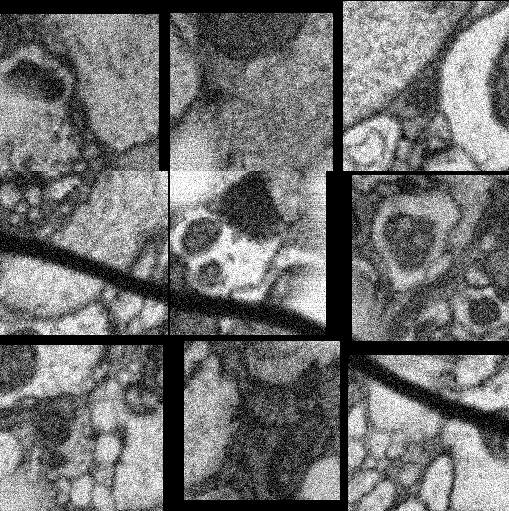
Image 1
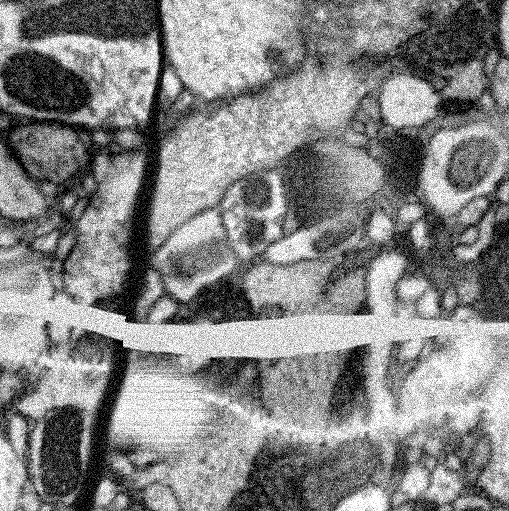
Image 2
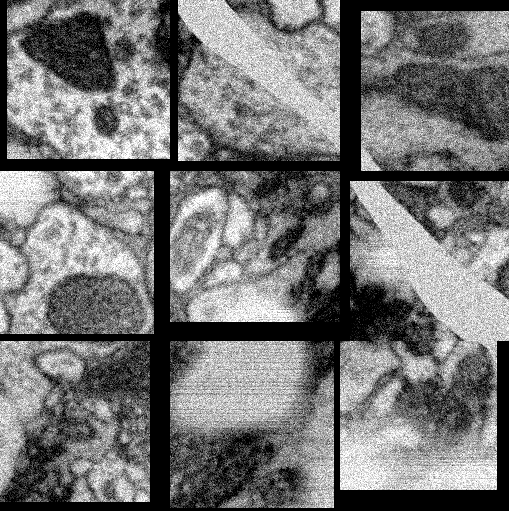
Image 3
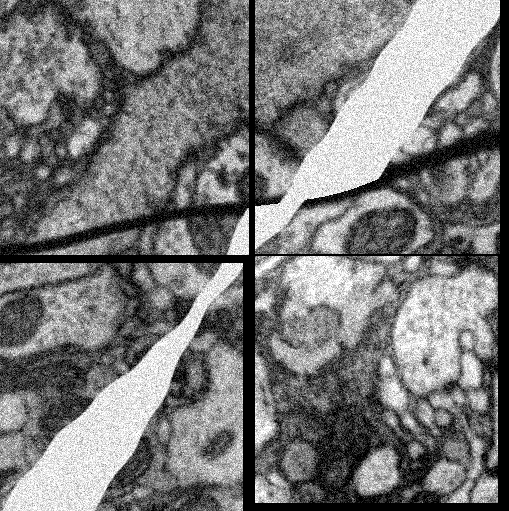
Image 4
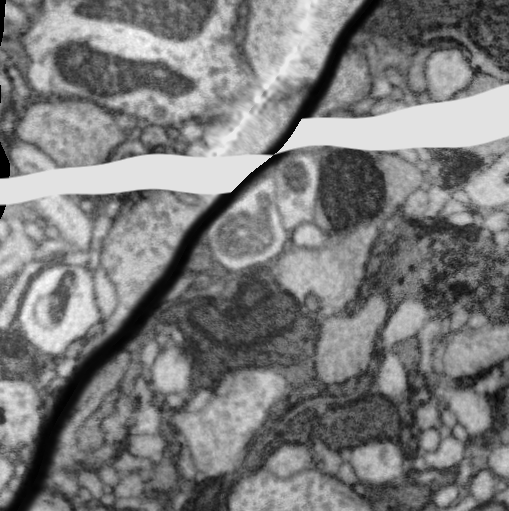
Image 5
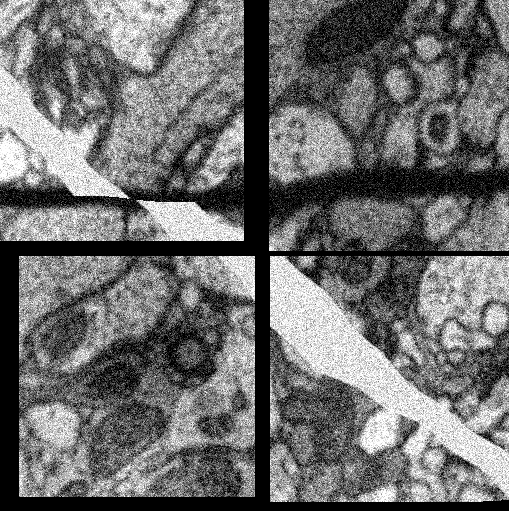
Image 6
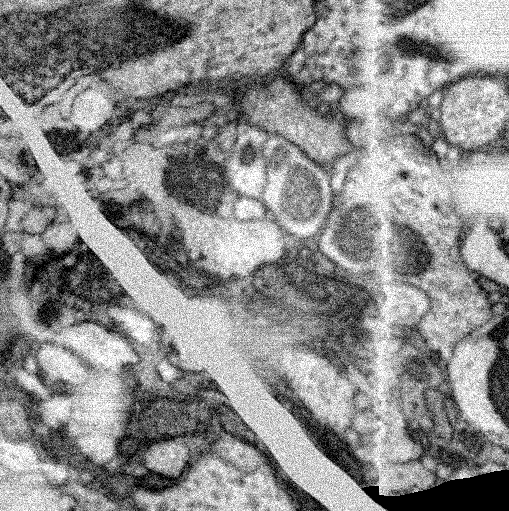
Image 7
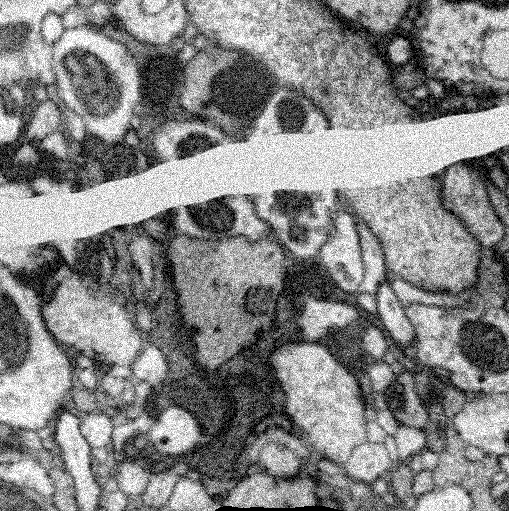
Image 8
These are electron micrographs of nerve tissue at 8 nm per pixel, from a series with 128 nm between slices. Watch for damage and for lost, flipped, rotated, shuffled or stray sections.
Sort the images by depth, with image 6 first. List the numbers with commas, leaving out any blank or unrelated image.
6, 4, 1, 8, 2, 5, 7, 3

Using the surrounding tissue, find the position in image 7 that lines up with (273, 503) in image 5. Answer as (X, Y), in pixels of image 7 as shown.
(258, 495)

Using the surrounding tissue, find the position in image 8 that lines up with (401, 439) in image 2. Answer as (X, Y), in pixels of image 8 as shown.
(151, 384)

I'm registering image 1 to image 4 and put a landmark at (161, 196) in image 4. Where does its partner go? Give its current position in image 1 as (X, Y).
(127, 238)

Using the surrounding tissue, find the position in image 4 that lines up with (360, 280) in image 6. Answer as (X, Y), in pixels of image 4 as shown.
(329, 332)

